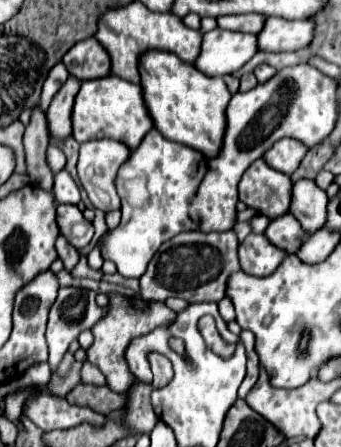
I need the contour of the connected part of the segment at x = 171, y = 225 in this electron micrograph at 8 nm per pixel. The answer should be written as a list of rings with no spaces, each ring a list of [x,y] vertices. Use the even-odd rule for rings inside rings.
[[[152,129],[138,149],[132,151],[130,159],[122,165],[116,189],[122,199],[122,221],[116,229],[106,231],[100,241],[100,253],[104,261],[114,261],[118,273],[124,277],[142,277],[154,251],[158,247],[176,237],[182,231],[192,231],[194,221],[188,215],[188,207],[192,197],[196,195],[204,175],[208,171],[208,159],[182,143],[168,141],[160,131]],[[140,187],[148,191],[144,203],[140,203]]]

